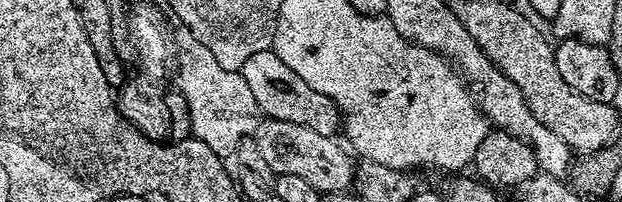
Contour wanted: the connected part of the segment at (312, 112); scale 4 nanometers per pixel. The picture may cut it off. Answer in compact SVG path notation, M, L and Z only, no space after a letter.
M269 49L262 53L254 53L246 65L239 69L240 76L246 81L254 101L258 101L261 116L278 121L291 121L294 125L306 125L306 129L314 129L314 133L335 136L342 127L340 110L334 105L326 93L318 93L318 89L310 89L290 65L286 65L276 56L275 50Z

